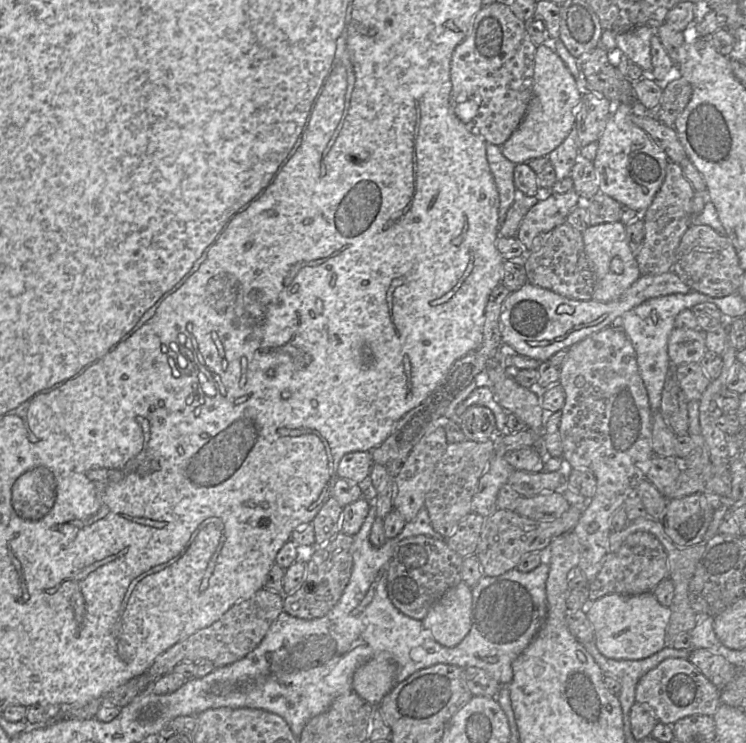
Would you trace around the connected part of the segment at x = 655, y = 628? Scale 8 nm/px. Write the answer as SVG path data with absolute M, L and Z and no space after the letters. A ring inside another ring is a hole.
M653 593L607 594L590 602L585 613L593 627L594 643L606 658L626 661L642 660L667 646L666 629L671 611L668 607L662 606Z

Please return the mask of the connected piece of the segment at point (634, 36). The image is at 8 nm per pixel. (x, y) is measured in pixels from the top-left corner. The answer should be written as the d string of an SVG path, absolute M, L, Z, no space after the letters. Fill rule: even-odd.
M640 26L617 33L615 36L617 48L628 57L630 62L642 68L643 77L650 75L652 69L650 40L655 30L650 26Z

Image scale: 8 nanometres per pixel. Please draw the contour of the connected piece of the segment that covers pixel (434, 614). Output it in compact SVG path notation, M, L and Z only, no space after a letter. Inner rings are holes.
M464 582L449 589L422 620L434 640L444 647L457 646L471 628L472 587Z

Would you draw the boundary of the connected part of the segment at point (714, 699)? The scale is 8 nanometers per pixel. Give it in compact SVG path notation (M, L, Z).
M668 658L639 680L635 691L635 703L648 704L658 723L673 725L691 715L713 717L721 705L720 692L721 690L688 659Z

